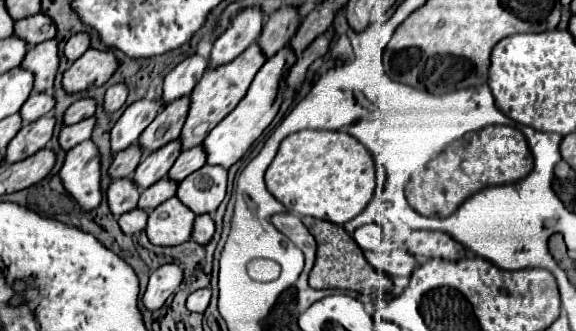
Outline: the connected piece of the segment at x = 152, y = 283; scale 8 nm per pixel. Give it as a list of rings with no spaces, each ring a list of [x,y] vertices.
[[[170,263],[170,265],[162,265],[158,267],[148,281],[146,293],[142,297],[142,303],[148,311],[156,311],[164,305],[164,301],[178,289],[182,281],[182,267]]]

